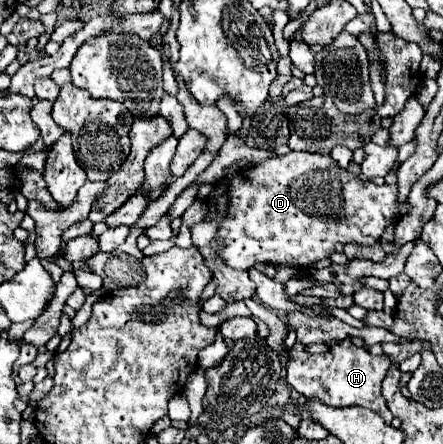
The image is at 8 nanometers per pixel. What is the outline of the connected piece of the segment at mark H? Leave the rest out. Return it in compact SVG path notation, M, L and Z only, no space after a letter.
M342 340L340 344L332 346L326 354L308 354L304 344L296 344L292 350L288 350L286 382L310 400L318 400L320 404L326 404L332 408L364 406L380 414L384 422L390 424L394 416L388 410L386 400L382 398L382 392L380 392L380 384L386 378L390 364L392 360L386 354L374 356L366 348L354 346L350 340Z

